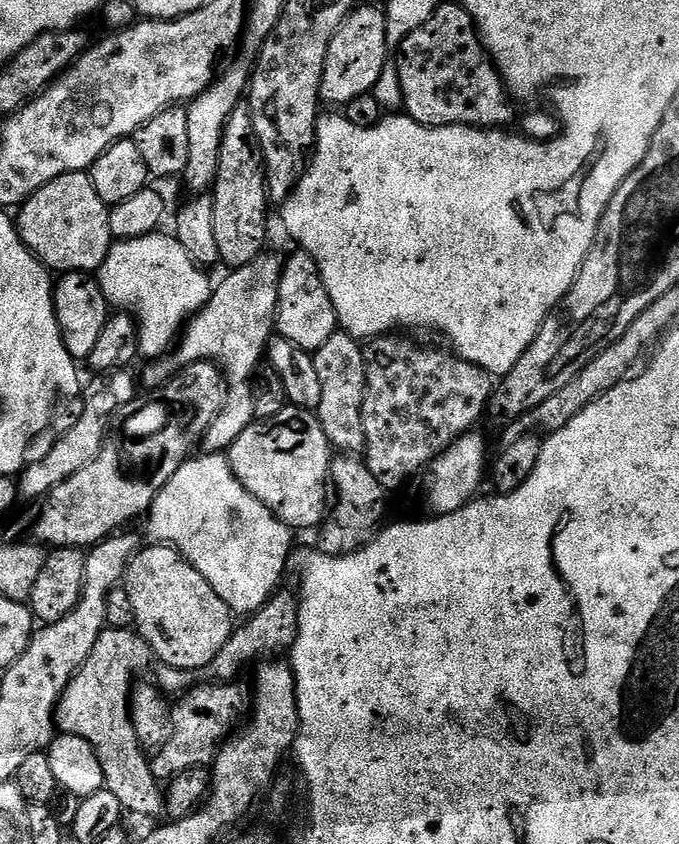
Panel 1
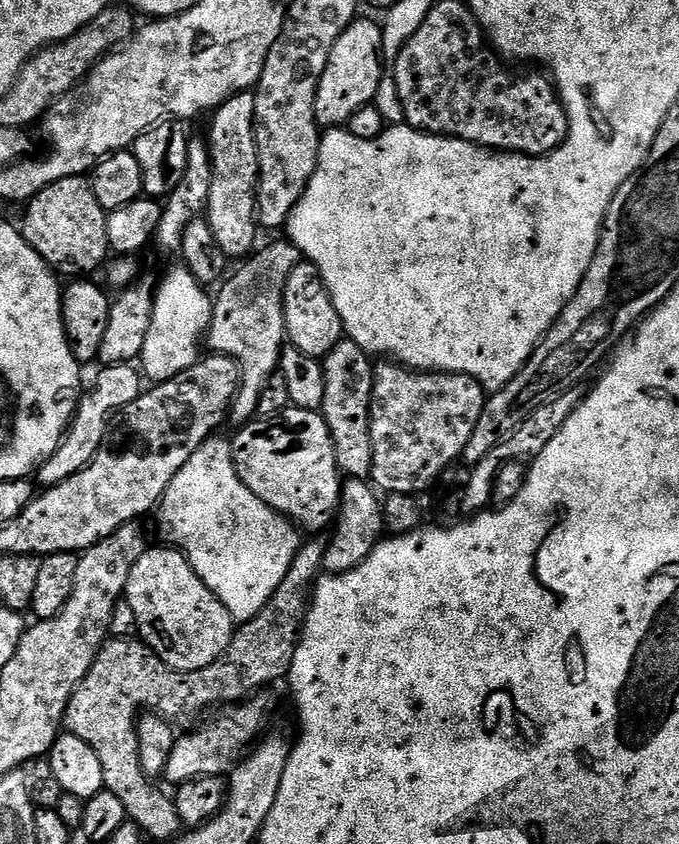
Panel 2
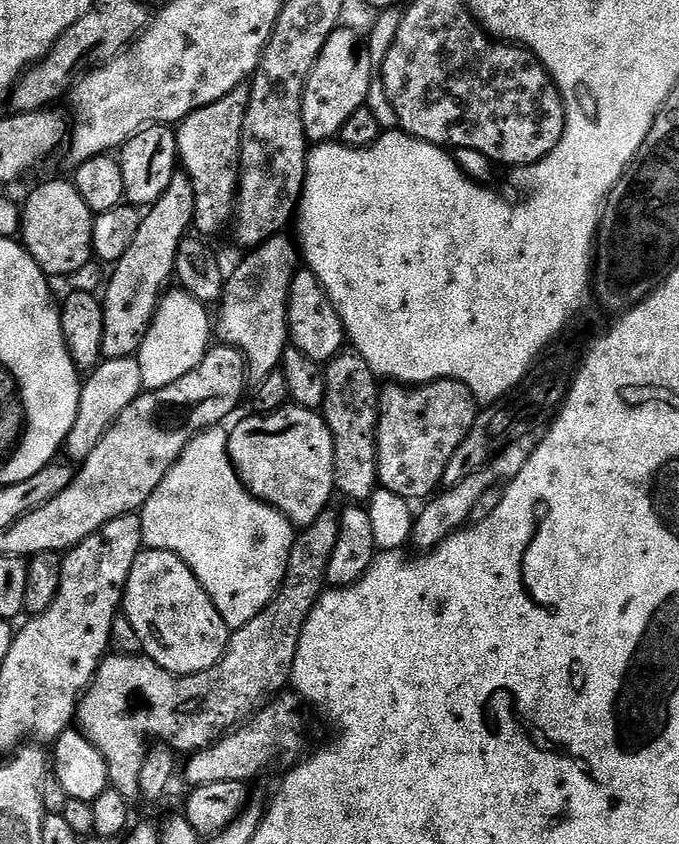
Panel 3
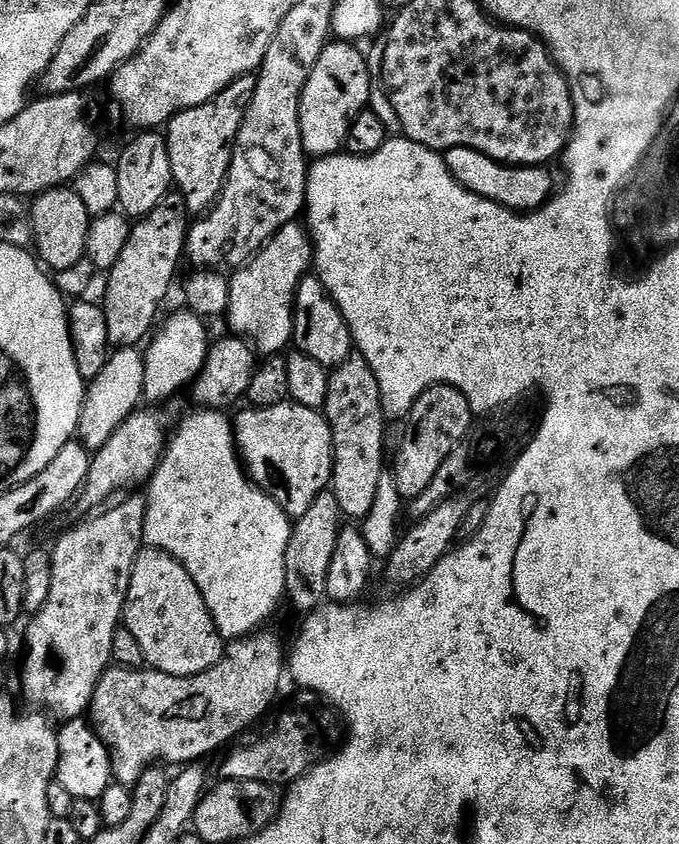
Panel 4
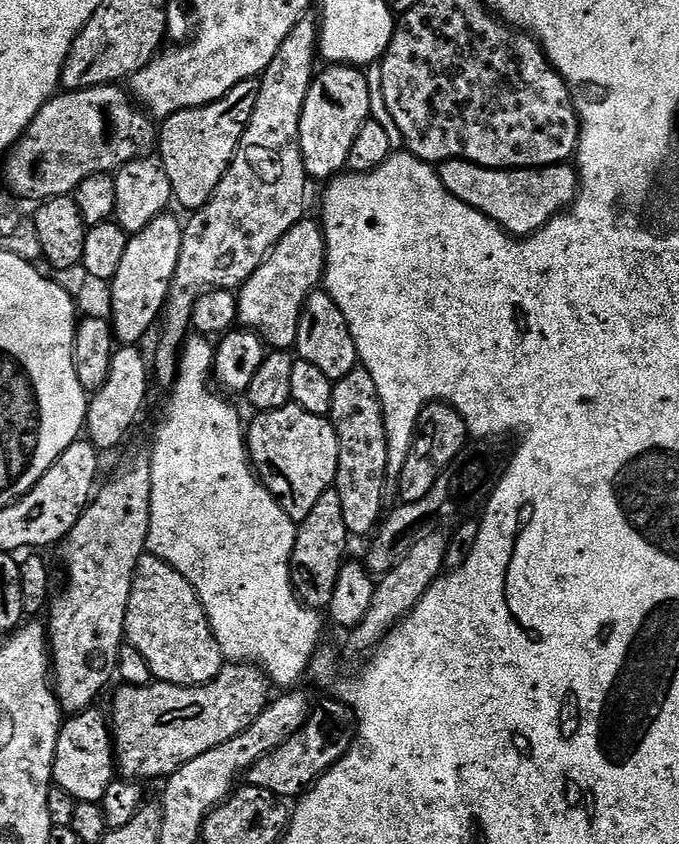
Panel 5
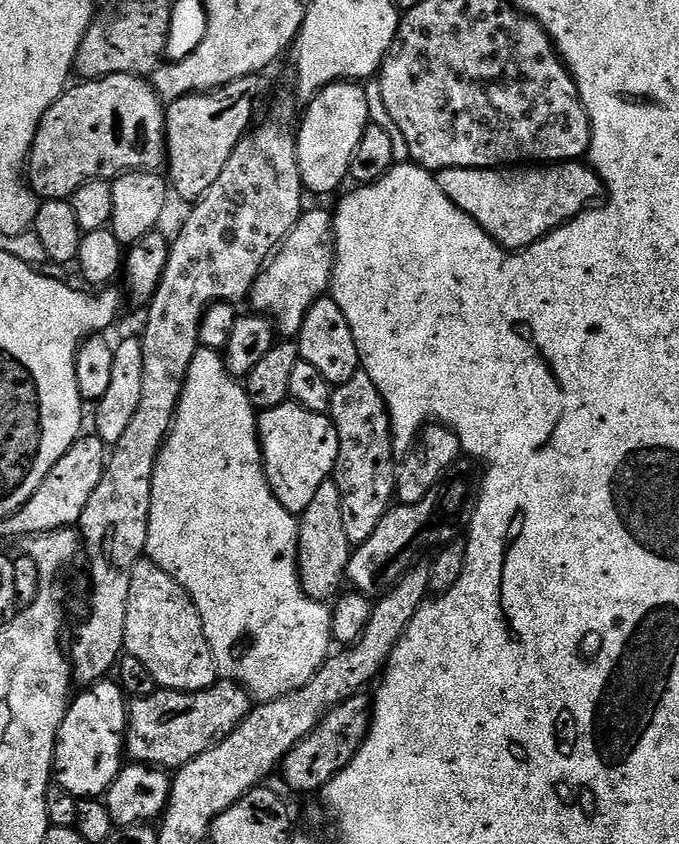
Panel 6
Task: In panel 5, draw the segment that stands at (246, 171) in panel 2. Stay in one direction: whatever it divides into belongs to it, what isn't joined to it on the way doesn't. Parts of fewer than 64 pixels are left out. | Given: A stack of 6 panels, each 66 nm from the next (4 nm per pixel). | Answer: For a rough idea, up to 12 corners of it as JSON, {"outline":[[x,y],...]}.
{"outline":[[259,79],[159,125],[177,205],[195,210],[237,159]]}

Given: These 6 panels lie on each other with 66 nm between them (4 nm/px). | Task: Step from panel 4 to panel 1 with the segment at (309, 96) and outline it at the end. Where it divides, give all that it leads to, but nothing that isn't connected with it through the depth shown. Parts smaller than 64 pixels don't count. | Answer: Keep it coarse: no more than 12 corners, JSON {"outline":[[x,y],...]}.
{"outline":[[357,6],[330,42],[320,99],[373,91],[390,63],[385,9]]}

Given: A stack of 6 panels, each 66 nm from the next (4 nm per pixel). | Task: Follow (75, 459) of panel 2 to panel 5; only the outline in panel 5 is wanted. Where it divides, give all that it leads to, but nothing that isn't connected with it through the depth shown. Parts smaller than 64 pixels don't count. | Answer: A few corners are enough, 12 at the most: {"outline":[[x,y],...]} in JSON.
{"outline":[[113,351],[108,381],[88,402],[86,436],[116,448],[136,424],[150,364]]}

